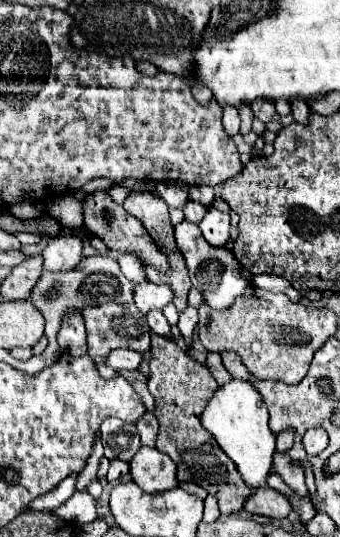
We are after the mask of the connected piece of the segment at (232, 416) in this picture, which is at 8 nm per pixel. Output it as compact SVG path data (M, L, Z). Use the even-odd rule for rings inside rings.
M234 378L224 386L218 386L202 412L202 426L214 436L218 446L236 464L238 472L250 488L260 488L266 482L272 468L276 438L268 428L268 410L262 394L250 382Z

